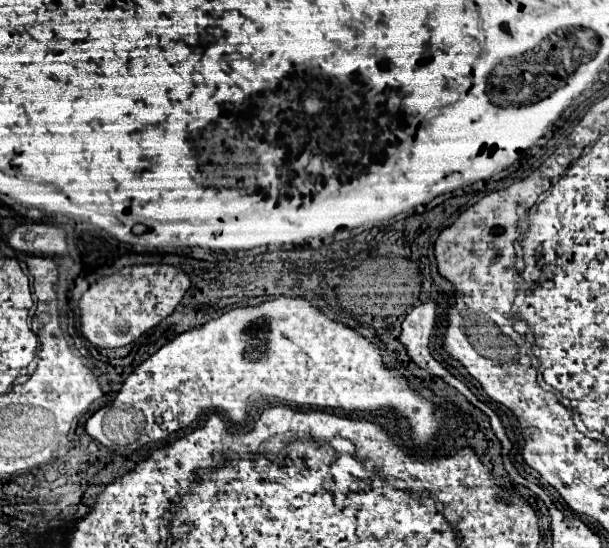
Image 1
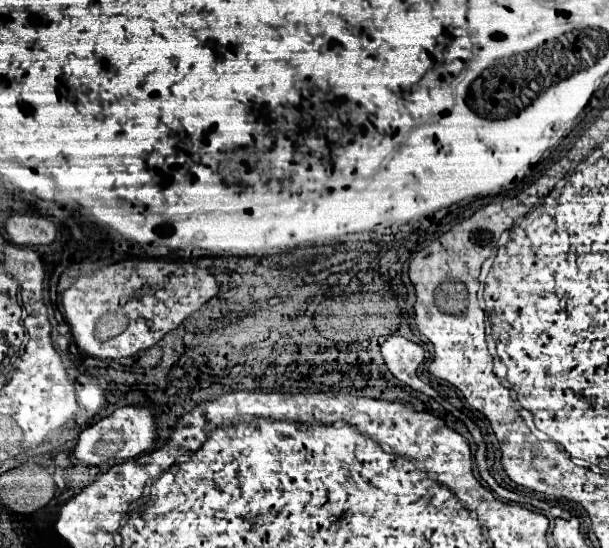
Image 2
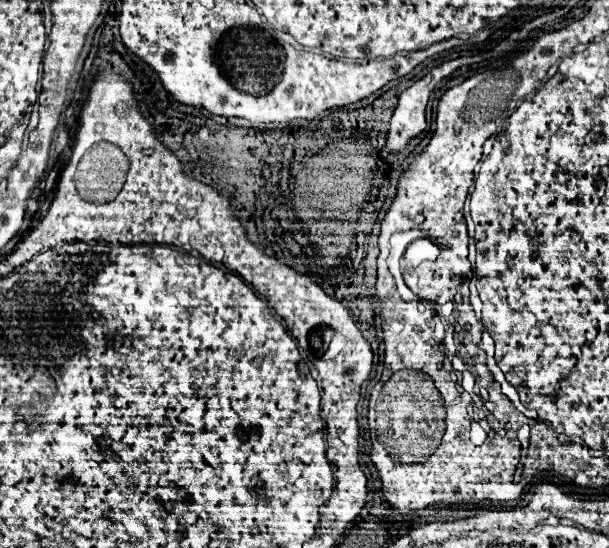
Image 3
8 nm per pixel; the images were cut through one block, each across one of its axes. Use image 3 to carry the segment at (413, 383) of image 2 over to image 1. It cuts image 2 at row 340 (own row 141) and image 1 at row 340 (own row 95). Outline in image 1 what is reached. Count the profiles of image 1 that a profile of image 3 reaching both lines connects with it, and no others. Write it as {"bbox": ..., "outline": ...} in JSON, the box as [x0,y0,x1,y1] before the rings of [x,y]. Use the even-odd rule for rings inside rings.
{"bbox":[400,300,506,436],"outline":[[[428,300],[428,302],[420,304],[420,306],[414,306],[414,308],[406,314],[406,318],[404,318],[404,322],[402,322],[402,334],[400,334],[402,344],[406,346],[410,358],[412,358],[420,368],[428,370],[428,372],[434,374],[434,376],[444,378],[450,386],[454,386],[458,392],[462,392],[476,408],[480,408],[486,416],[490,416],[492,428],[498,428],[496,432],[498,432],[500,436],[504,436],[506,430],[504,430],[504,426],[502,426],[500,416],[498,416],[488,404],[480,402],[480,400],[470,392],[470,388],[468,388],[464,382],[460,382],[458,378],[450,376],[450,372],[448,372],[438,360],[432,358],[428,344],[430,344],[432,330],[434,330],[434,326],[436,326],[436,308],[438,308],[438,304],[436,304],[434,300]]]}

